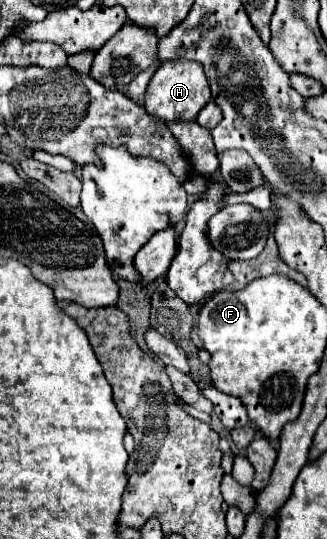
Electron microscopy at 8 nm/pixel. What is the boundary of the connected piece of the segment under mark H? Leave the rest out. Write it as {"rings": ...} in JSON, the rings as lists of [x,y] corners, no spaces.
{"rings":[[[165,61],[155,71],[147,93],[145,109],[149,115],[155,115],[161,121],[193,121],[197,113],[209,103],[211,89],[203,73],[203,65],[197,61]]]}

